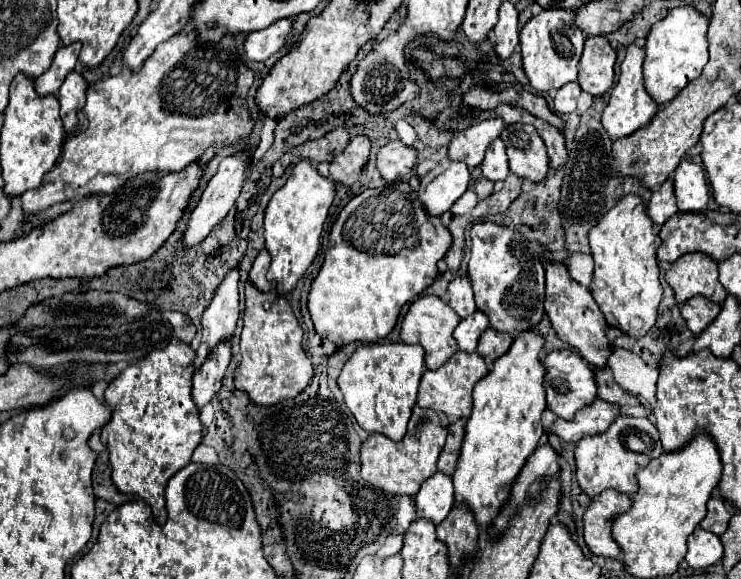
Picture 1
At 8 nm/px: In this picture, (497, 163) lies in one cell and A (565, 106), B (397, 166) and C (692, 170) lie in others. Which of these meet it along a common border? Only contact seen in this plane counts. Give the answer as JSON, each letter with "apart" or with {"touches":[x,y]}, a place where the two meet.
{"A":"apart","B":"apart","C":"apart"}

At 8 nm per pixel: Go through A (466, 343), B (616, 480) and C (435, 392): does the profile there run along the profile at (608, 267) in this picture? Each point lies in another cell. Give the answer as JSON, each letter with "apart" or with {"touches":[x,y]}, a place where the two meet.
{"A":"apart","B":"apart","C":"apart"}

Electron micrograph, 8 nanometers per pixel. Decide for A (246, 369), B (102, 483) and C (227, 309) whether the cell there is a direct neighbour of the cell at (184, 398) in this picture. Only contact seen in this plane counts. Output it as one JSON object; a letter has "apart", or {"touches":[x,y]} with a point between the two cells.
{"A":"apart","B":{"touches":[111,467]},"C":{"touches":[194,359]}}

